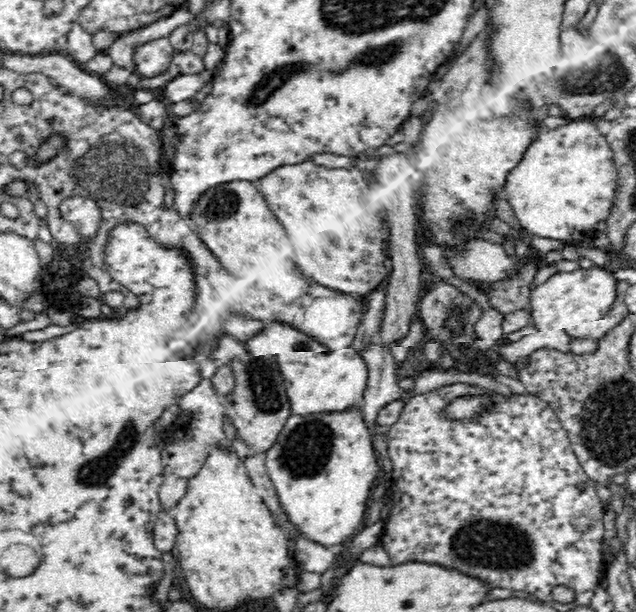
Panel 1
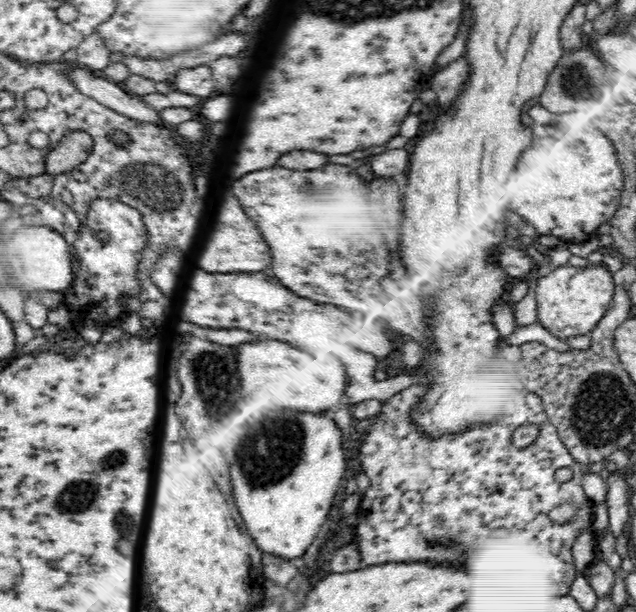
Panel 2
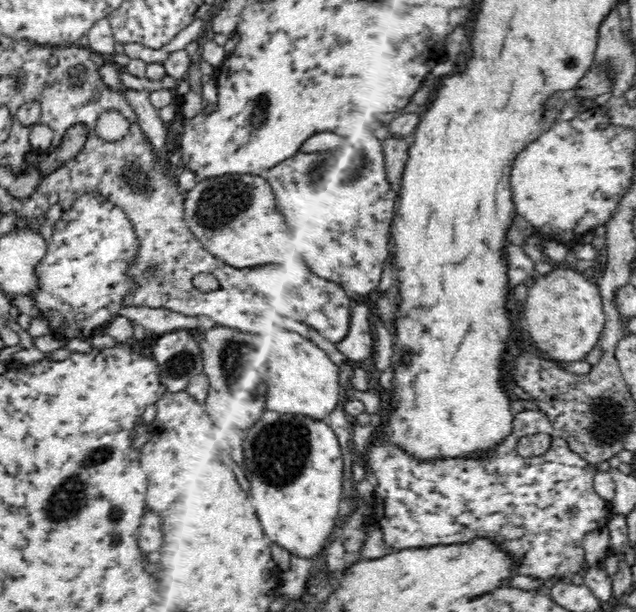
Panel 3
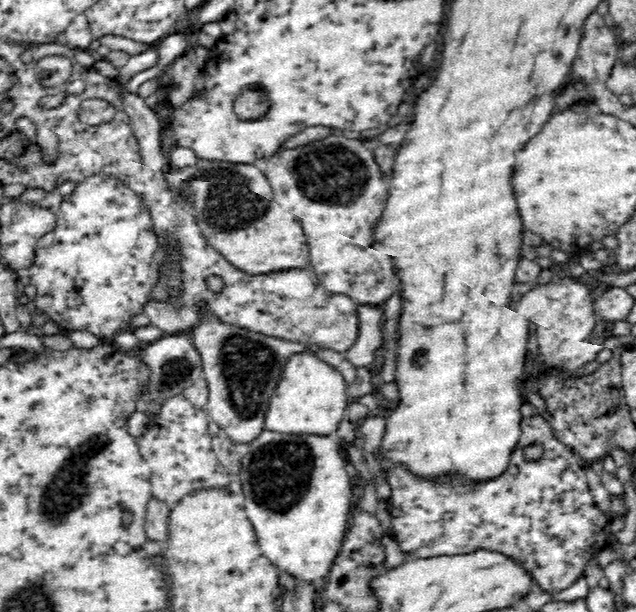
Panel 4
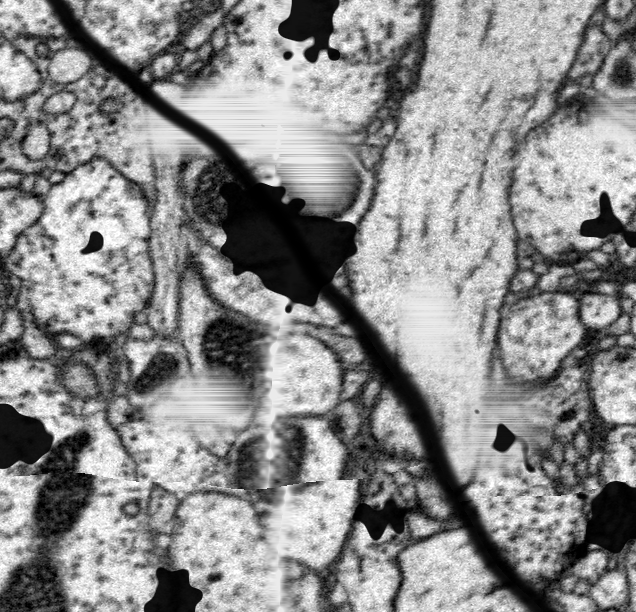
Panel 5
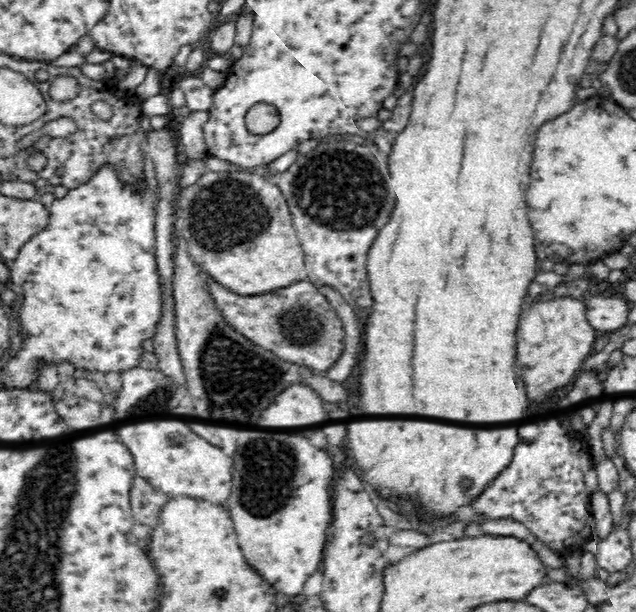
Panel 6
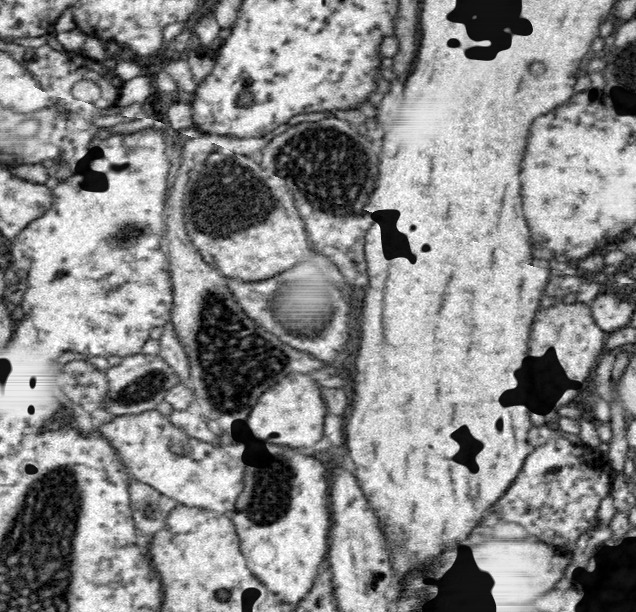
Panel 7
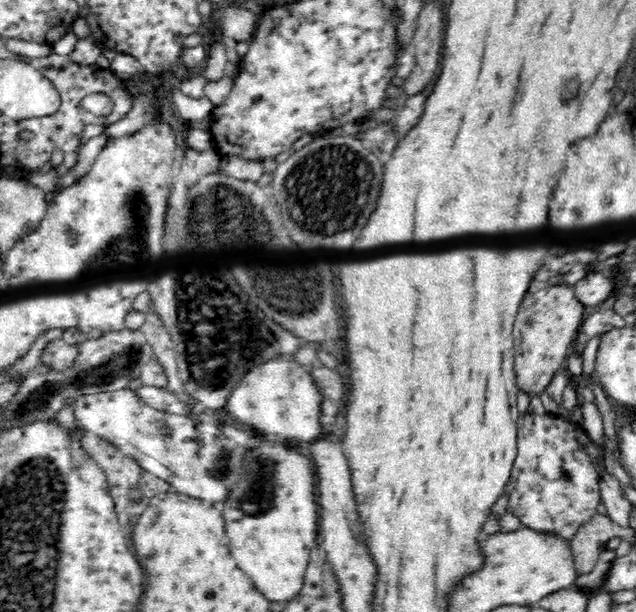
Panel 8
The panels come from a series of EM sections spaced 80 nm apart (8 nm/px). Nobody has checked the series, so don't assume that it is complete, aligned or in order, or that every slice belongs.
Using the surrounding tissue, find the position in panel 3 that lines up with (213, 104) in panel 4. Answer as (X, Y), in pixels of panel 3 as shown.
(220, 116)

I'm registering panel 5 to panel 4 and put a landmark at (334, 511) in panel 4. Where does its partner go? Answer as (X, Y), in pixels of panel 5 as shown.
(350, 487)

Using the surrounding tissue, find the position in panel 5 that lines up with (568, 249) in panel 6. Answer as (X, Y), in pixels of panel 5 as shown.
(553, 249)

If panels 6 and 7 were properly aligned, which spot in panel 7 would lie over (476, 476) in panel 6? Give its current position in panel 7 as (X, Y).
(481, 486)

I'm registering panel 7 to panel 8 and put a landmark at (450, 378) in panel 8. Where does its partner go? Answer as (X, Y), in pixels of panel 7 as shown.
(450, 393)

